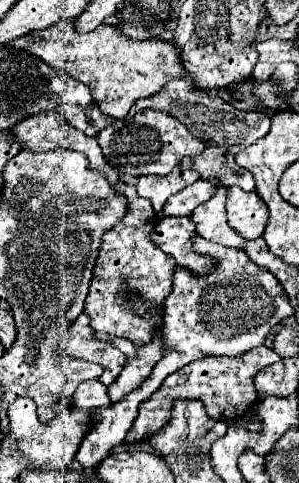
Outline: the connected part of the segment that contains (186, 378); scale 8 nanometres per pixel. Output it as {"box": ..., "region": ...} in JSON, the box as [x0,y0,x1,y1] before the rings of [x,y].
{"box":[124,346,280,444],"region":[[[256,346],[256,350],[248,350],[248,354],[242,354],[240,358],[200,358],[196,362],[190,362],[188,366],[180,368],[176,374],[170,374],[164,380],[164,386],[160,386],[160,390],[156,390],[156,394],[152,394],[152,398],[148,398],[144,406],[140,406],[140,414],[132,424],[132,430],[128,432],[128,438],[124,440],[124,444],[142,442],[150,438],[150,434],[156,434],[160,428],[164,428],[164,424],[168,424],[168,418],[172,414],[172,404],[176,400],[200,398],[200,402],[206,408],[206,414],[212,420],[230,422],[232,418],[238,418],[240,414],[244,414],[244,410],[248,410],[258,400],[256,388],[254,388],[254,376],[262,368],[278,360],[280,356],[270,348]]]}

